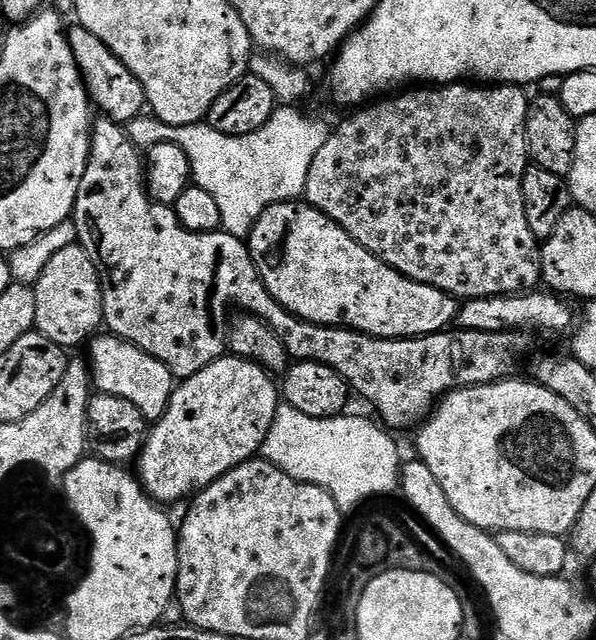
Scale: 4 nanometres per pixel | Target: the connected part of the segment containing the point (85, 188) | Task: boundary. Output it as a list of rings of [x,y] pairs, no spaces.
[[[99,116],[93,122],[92,136],[90,138],[90,162],[84,171],[84,179],[80,179],[80,191],[76,195],[72,220],[78,232],[77,244],[82,245],[84,251],[88,251],[88,255],[96,263],[96,271],[100,275],[100,283],[102,284],[102,320],[105,328],[113,336],[132,343],[137,349],[143,349],[148,355],[152,355],[157,361],[164,363],[164,367],[168,367],[168,371],[174,374],[175,378],[185,379],[196,375],[196,371],[208,367],[211,363],[220,360],[224,356],[228,349],[228,312],[226,313],[226,308],[229,305],[235,305],[238,308],[235,310],[252,317],[258,317],[264,323],[268,323],[268,327],[272,327],[272,331],[276,331],[280,343],[284,343],[288,355],[295,362],[315,361],[316,363],[324,363],[328,367],[332,367],[346,380],[346,384],[350,386],[357,396],[359,393],[382,416],[380,418],[381,424],[387,430],[395,431],[394,429],[410,428],[413,430],[425,422],[426,418],[434,412],[438,402],[446,394],[453,393],[456,389],[468,389],[472,385],[493,385],[496,381],[509,378],[513,374],[510,372],[521,363],[522,356],[529,351],[531,338],[521,331],[511,331],[509,333],[443,331],[441,333],[433,333],[427,337],[387,339],[385,337],[369,337],[367,333],[357,333],[354,329],[339,329],[337,325],[314,325],[310,321],[301,321],[299,317],[294,317],[288,312],[283,305],[276,303],[276,299],[272,299],[268,287],[264,287],[264,283],[256,271],[256,263],[250,254],[249,244],[243,238],[233,237],[221,231],[217,233],[193,233],[192,231],[188,231],[180,223],[180,219],[174,214],[171,206],[161,205],[150,198],[150,194],[146,192],[144,157],[143,154],[141,157],[138,153],[141,153],[139,146],[135,145],[134,140],[130,138],[129,132],[123,126],[117,125],[110,118],[103,116]]]

